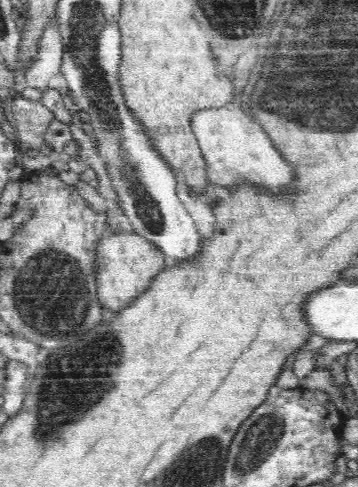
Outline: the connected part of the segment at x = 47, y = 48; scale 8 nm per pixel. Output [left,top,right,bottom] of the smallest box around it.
[24,16,62,91]

